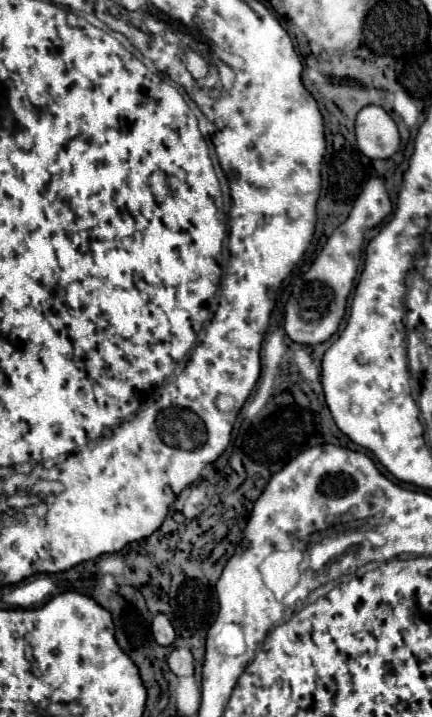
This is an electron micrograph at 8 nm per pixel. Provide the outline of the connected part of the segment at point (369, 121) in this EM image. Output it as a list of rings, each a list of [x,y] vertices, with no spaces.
[[[365,106],[355,120],[357,146],[367,158],[391,158],[399,150],[399,130],[381,106]]]

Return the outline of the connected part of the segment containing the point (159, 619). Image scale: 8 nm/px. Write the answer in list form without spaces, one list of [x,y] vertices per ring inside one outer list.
[[[157,614],[153,618],[151,632],[153,632],[157,644],[161,644],[161,646],[171,646],[175,642],[175,636],[177,636],[173,626],[171,626],[171,622],[169,622],[169,618],[165,614]]]

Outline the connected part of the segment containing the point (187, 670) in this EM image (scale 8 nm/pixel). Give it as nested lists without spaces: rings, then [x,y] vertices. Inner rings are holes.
[[[175,648],[169,656],[169,668],[177,674],[177,676],[193,676],[195,674],[195,664],[193,664],[193,656],[189,648]]]

